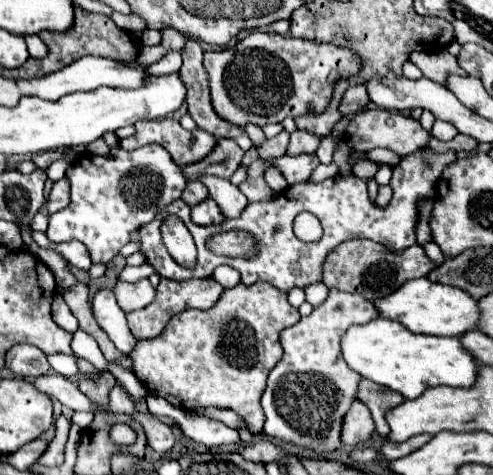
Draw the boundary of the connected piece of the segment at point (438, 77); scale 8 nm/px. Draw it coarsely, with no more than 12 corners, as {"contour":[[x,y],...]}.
{"contour":[[412,53],[408,57],[422,75],[446,87],[446,79],[466,75],[456,57]]}

